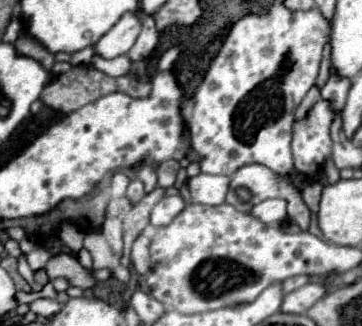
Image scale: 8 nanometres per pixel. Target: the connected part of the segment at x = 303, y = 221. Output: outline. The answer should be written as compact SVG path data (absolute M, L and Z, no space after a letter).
M244 165L242 169L238 169L234 175L232 175L232 181L230 181L230 191L226 195L226 203L234 205L238 211L250 211L254 205L258 205L260 201L264 199L270 199L270 197L280 197L280 199L286 199L288 201L288 213L290 213L290 219L296 221L302 231L308 231L308 225L310 225L310 211L308 207L304 205L302 201L302 195L298 193L298 187L288 179L274 173L272 169L264 167L264 165Z

